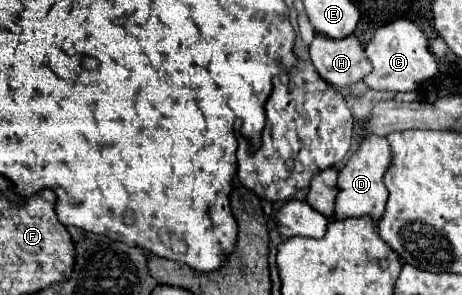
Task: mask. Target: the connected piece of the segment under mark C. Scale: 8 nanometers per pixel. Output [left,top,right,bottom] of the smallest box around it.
[365,20,437,90]

